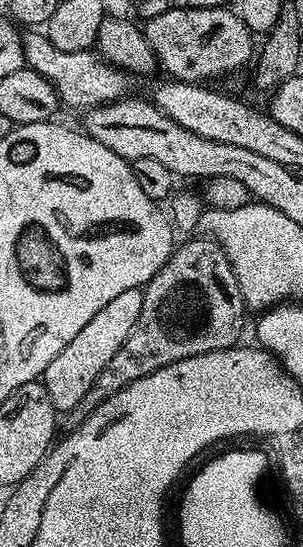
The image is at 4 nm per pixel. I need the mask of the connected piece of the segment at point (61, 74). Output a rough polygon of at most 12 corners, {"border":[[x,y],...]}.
{"border":[[23,35],[25,67],[85,110],[125,100],[135,77],[97,51],[56,50]]}

